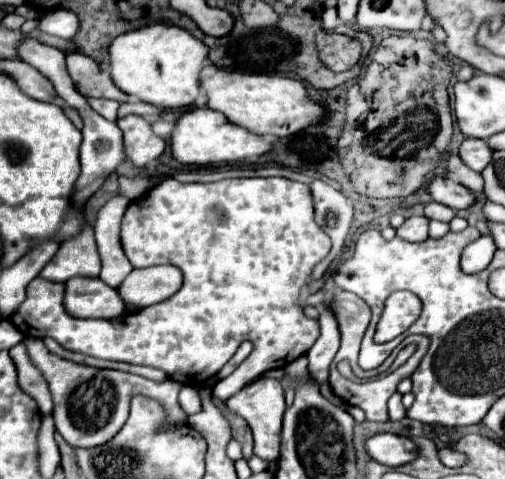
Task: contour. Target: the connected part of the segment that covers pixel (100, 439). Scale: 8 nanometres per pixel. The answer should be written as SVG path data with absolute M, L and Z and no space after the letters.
M25 338L23 344L27 348L31 362L41 370L43 378L49 384L49 392L53 396L55 428L65 438L65 442L71 444L73 448L95 448L95 446L103 446L105 442L113 440L115 434L121 430L121 426L127 420L129 400L135 394L145 394L145 396L157 398L165 406L169 424L185 424L187 422L187 414L177 400L181 384L175 380L151 382L151 380L145 380L145 378L129 374L129 372L79 366L75 362L67 362L67 360L61 360L59 356L51 354L45 348L43 340L39 340L39 338Z

